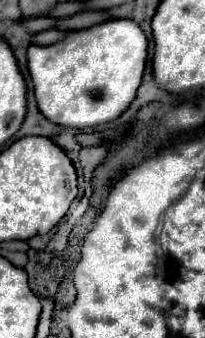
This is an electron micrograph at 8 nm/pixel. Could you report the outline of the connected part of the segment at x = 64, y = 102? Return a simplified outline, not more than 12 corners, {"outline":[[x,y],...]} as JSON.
{"outline":[[109,19],[31,45],[39,111],[87,129],[135,99],[147,39]]}

